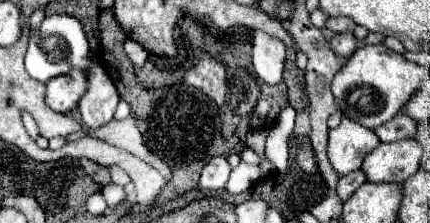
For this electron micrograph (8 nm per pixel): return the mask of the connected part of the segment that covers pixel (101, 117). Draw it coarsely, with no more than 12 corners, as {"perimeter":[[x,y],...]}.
{"perimeter":[[102,66],[86,70],[78,102],[82,122],[112,120],[120,96]]}

